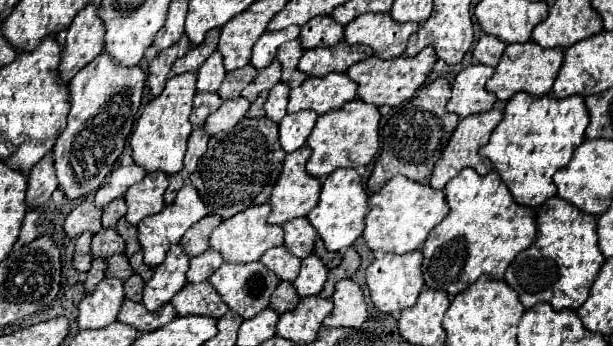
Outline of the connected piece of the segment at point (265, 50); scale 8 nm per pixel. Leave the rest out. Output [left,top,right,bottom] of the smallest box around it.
[251,26,299,70]

